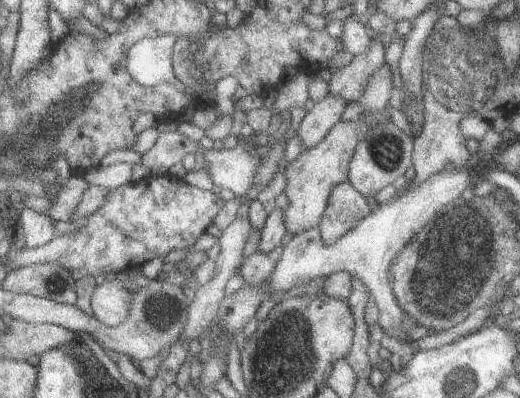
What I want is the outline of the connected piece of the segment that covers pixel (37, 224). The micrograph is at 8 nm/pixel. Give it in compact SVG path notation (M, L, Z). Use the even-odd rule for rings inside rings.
M24 207L20 214L19 230L17 235L21 236L22 242L28 247L40 248L48 244L58 236L54 227L54 220L50 215L44 215L30 207Z

